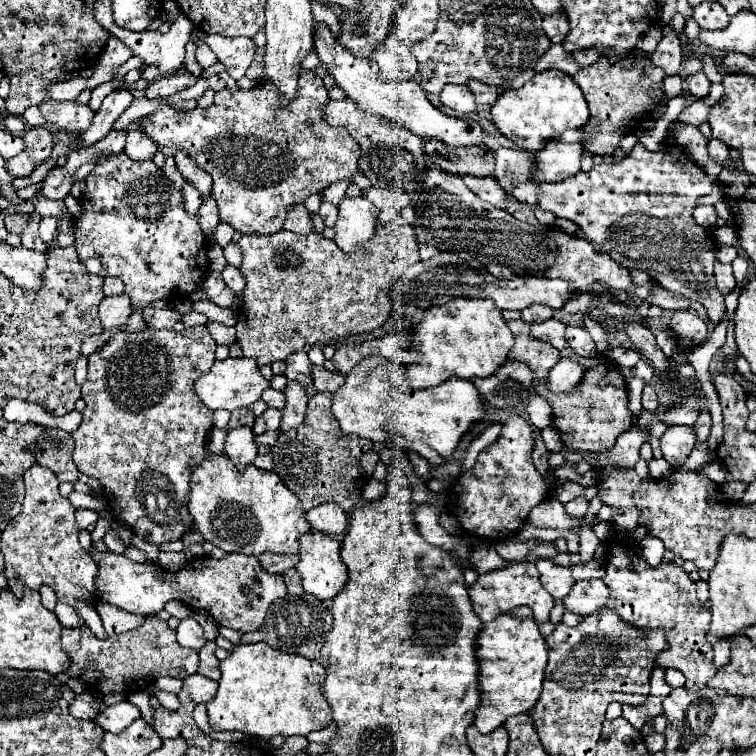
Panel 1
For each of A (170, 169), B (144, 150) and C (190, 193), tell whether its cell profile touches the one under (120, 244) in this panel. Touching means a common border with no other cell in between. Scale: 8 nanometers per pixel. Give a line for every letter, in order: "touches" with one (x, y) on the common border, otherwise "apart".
A: touches (170, 179)
B: touches (135, 159)
C: touches (185, 205)

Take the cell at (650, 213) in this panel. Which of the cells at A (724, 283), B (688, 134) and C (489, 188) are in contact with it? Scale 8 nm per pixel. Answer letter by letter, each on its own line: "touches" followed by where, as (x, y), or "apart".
A: touches (715, 280)
B: touches (693, 160)
C: touches (501, 185)

